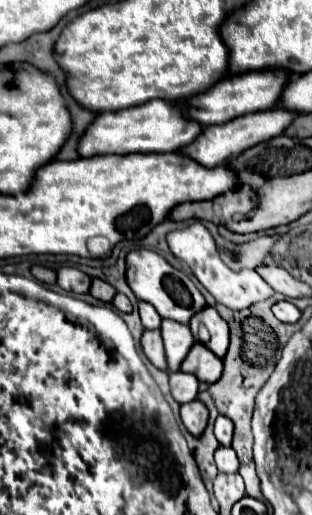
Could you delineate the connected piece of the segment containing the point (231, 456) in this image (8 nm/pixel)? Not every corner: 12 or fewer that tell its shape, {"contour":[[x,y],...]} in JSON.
{"contour":[[217,448],[219,472],[237,472],[239,460],[233,448]]}

